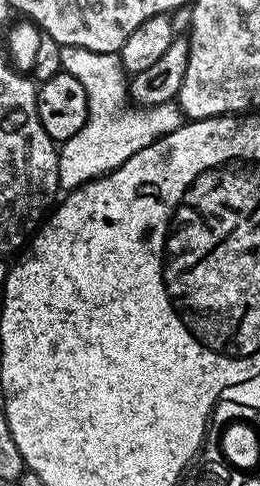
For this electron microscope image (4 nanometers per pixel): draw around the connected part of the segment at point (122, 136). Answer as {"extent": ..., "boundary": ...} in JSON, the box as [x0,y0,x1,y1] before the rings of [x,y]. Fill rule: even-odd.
{"extent":[57,46,185,189],"boundary":[[[77,46],[61,47],[61,69],[73,74],[73,78],[77,78],[81,86],[85,86],[87,121],[85,126],[81,126],[81,130],[77,130],[77,134],[73,134],[73,138],[58,145],[57,178],[60,189],[78,188],[80,184],[87,184],[98,176],[104,176],[106,172],[117,170],[117,166],[129,162],[129,158],[133,158],[137,150],[145,150],[145,146],[149,146],[154,140],[160,140],[165,134],[177,130],[185,123],[184,114],[175,102],[152,108],[129,106],[129,76],[124,72],[123,63],[114,52],[94,52]]]}

